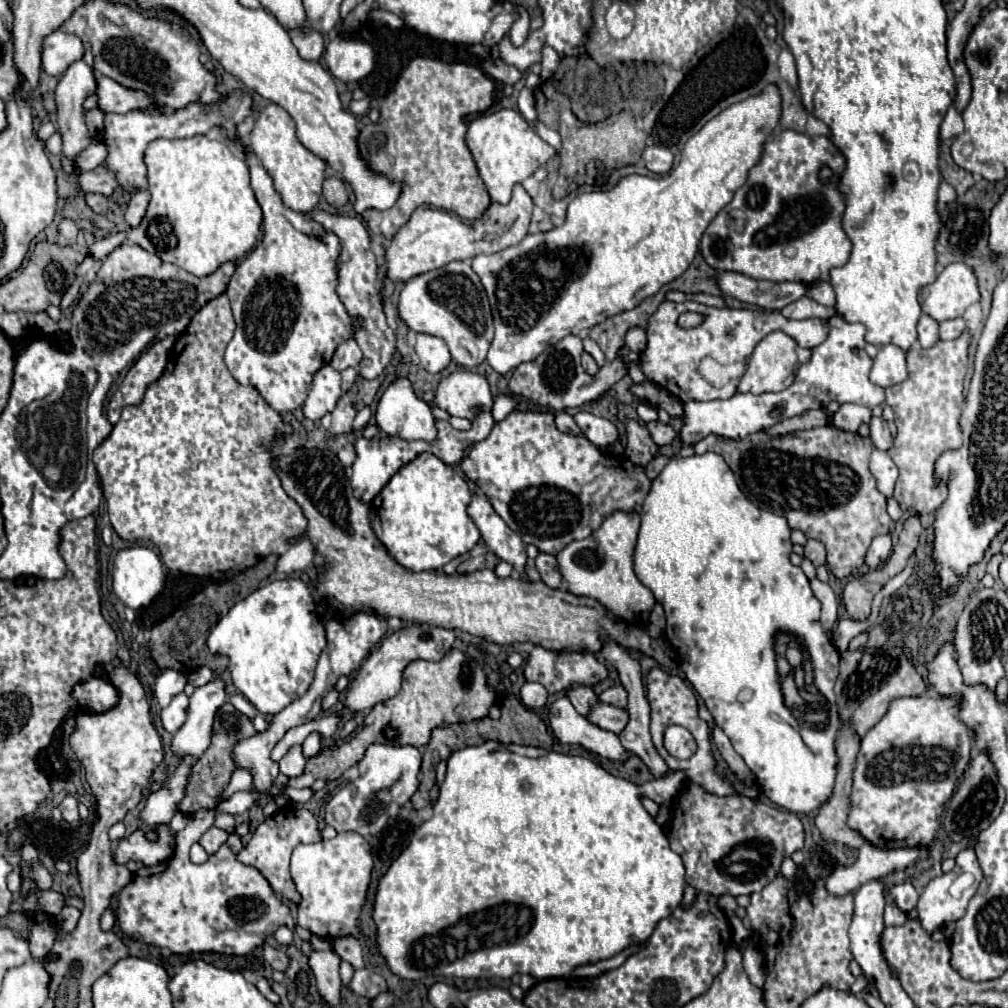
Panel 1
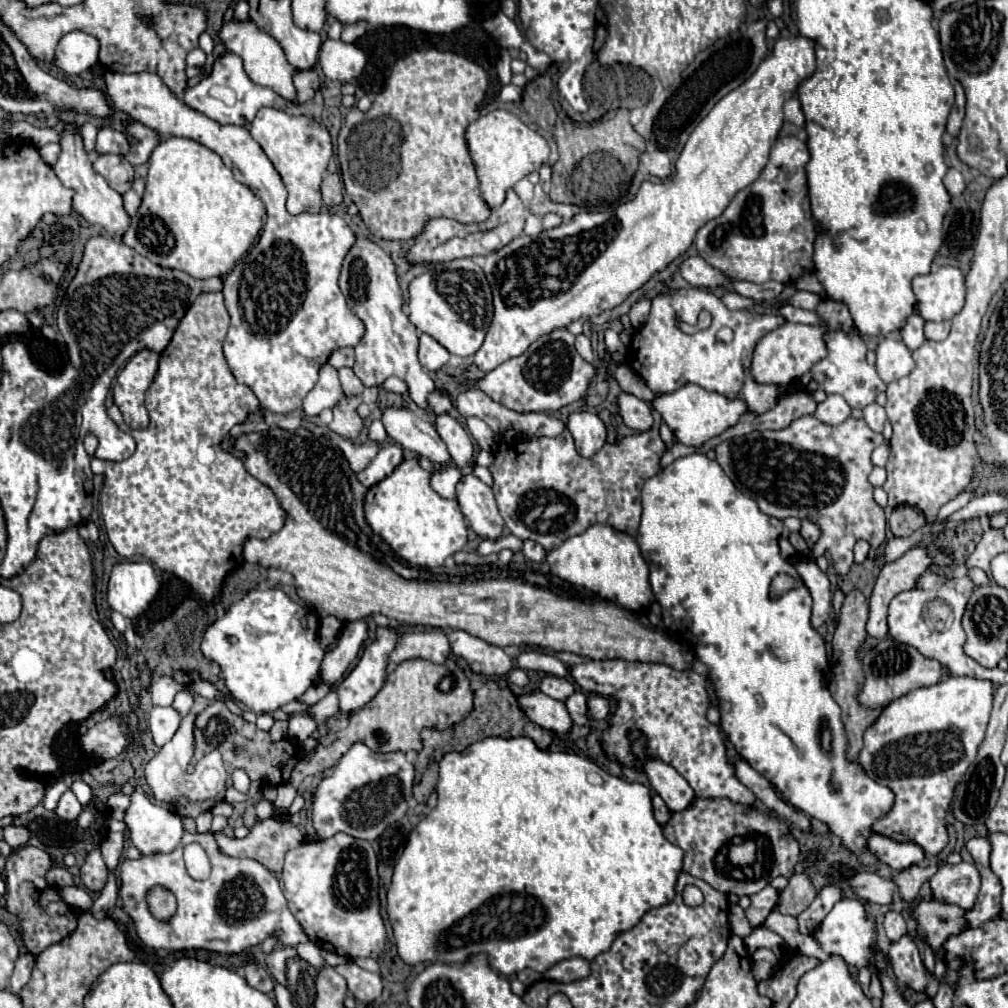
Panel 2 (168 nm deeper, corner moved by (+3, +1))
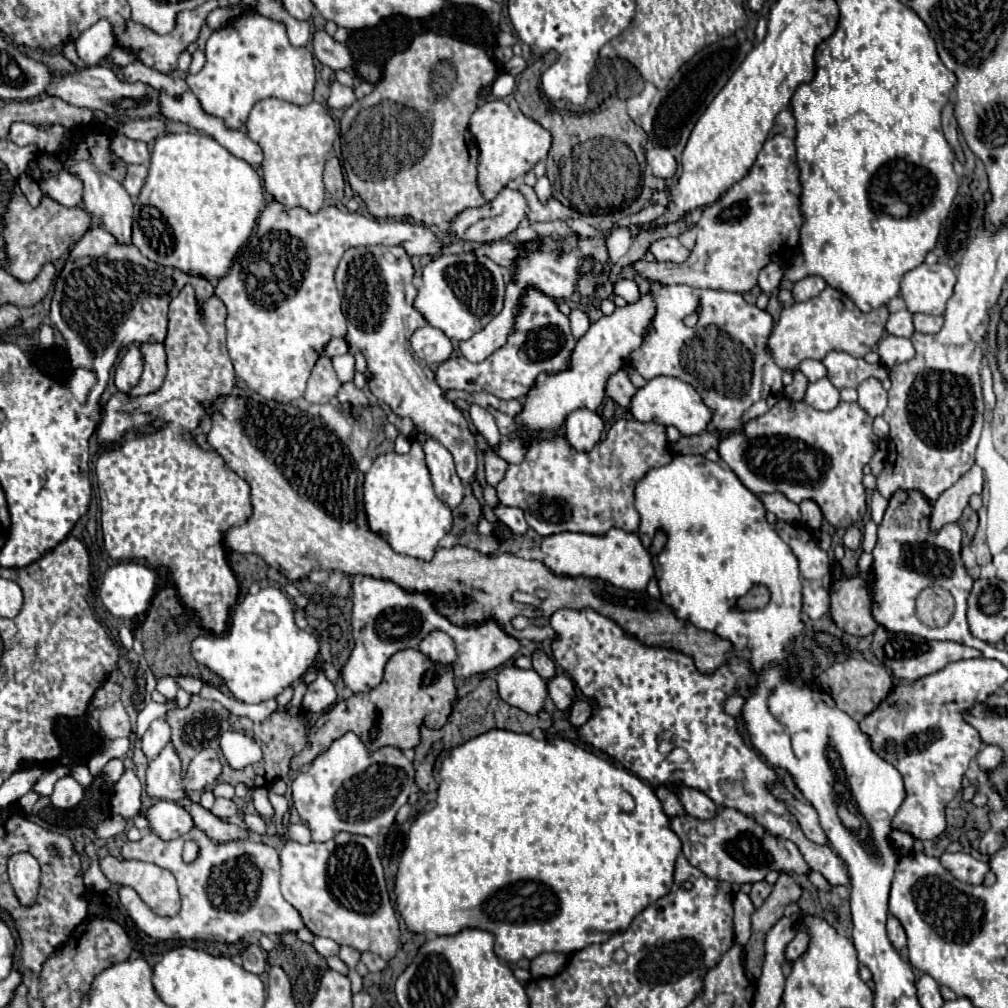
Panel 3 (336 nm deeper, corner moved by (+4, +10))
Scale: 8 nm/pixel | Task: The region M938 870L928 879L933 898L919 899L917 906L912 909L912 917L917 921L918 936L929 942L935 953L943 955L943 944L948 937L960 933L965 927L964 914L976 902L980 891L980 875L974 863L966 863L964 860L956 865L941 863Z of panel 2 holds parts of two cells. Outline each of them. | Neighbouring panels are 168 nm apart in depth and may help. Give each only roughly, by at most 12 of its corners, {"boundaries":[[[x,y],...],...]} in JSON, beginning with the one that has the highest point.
{"boundaries":[[[941,863],[933,898],[972,909],[980,891],[974,863]],[[934,898],[912,909],[918,936],[944,954],[966,910]]]}

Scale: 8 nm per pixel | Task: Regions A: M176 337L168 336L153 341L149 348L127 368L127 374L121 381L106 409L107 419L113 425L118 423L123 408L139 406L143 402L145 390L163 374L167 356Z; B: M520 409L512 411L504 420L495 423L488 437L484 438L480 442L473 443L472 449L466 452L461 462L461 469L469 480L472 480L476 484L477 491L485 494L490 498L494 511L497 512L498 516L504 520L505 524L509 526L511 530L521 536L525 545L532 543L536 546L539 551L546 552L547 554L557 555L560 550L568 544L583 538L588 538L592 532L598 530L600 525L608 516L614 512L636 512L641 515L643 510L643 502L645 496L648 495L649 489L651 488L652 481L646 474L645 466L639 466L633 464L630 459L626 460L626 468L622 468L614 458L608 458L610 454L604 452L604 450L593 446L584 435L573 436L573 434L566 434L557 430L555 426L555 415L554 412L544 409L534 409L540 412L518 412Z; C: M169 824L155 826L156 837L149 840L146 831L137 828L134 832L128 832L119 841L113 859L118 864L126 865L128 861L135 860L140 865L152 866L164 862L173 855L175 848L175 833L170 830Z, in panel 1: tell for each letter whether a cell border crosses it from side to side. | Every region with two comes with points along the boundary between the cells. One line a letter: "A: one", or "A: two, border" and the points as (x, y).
A: one
B: one
C: one

